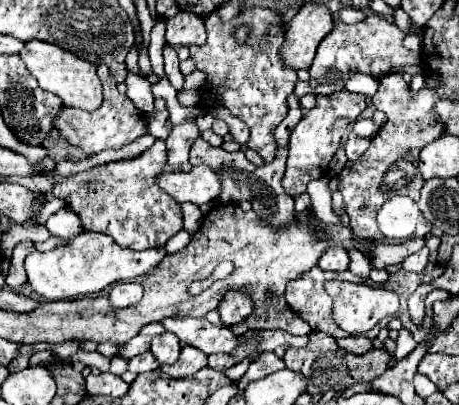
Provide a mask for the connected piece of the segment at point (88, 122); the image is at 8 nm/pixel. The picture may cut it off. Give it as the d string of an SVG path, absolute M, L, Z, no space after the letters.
M99 66L97 74L101 76L103 82L103 104L101 108L93 110L93 112L83 112L83 110L75 110L75 108L63 108L61 114L55 120L55 128L77 148L81 148L87 156L99 154L107 148L123 148L127 144L131 144L133 140L137 140L143 134L149 134L147 130L147 122L145 122L145 114L141 110L137 110L133 106L133 102L125 96L119 94L117 84L111 84L111 72L107 66Z

